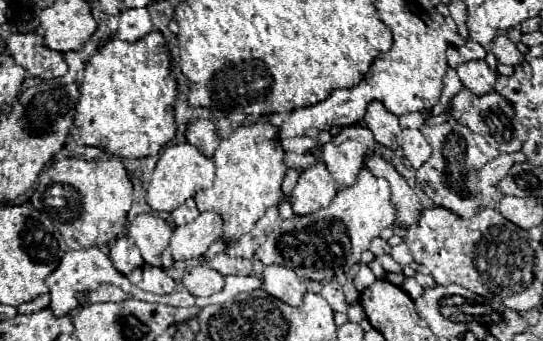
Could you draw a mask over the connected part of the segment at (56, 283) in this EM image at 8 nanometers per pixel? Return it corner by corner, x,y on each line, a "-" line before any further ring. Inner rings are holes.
89,246
85,250
75,250
75,252
69,250
69,252
65,252
61,262
59,262
59,266
45,278
45,286
49,288
49,298
51,298
49,310
55,316
63,316
63,314
71,312
73,308
77,308
77,294
87,294
89,290
95,290
101,284
119,286
129,298
147,300
147,302
161,302
155,296
151,296
147,292
141,292
135,286
131,286
131,282
125,276
117,274
117,270
111,266
111,262
107,260
107,256
103,252
99,252
95,246

